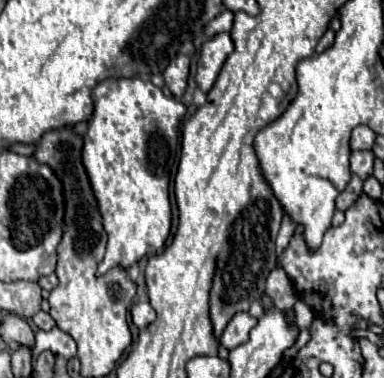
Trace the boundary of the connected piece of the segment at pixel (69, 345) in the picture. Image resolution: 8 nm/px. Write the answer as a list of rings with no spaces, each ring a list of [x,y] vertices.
[[[54,327],[50,331],[38,331],[36,343],[32,349],[32,359],[36,361],[36,357],[44,351],[52,351],[52,353],[58,353],[66,359],[72,359],[76,355],[76,341],[58,327]]]

